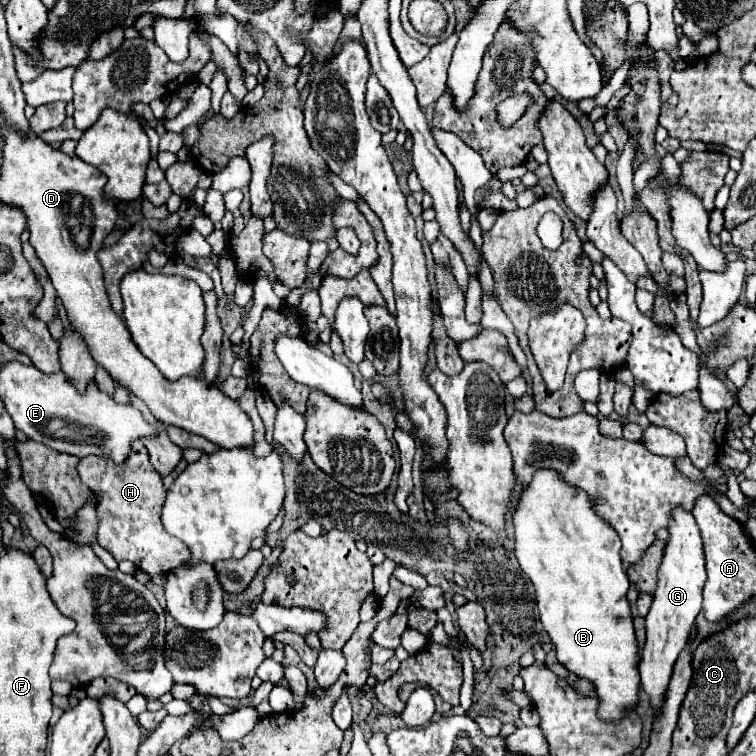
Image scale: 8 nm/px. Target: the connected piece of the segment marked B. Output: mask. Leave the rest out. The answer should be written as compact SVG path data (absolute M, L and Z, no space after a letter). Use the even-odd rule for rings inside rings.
M539 469L531 483L521 491L513 513L515 525L515 557L523 575L533 583L543 629L549 633L557 659L575 675L587 677L595 683L599 705L599 717L605 721L621 719L627 709L637 703L639 687L639 649L633 631L631 609L627 603L629 579L623 571L619 549L621 539L613 527L595 511L597 503L577 487L571 487L557 471Z

